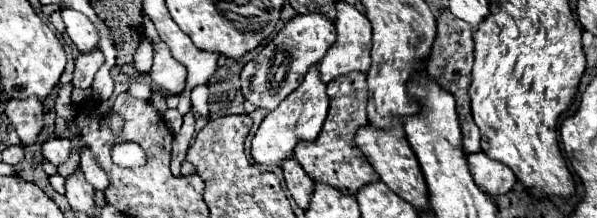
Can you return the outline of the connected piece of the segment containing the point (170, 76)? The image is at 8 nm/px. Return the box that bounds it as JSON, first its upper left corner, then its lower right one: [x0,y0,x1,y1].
[144,17,186,93]

